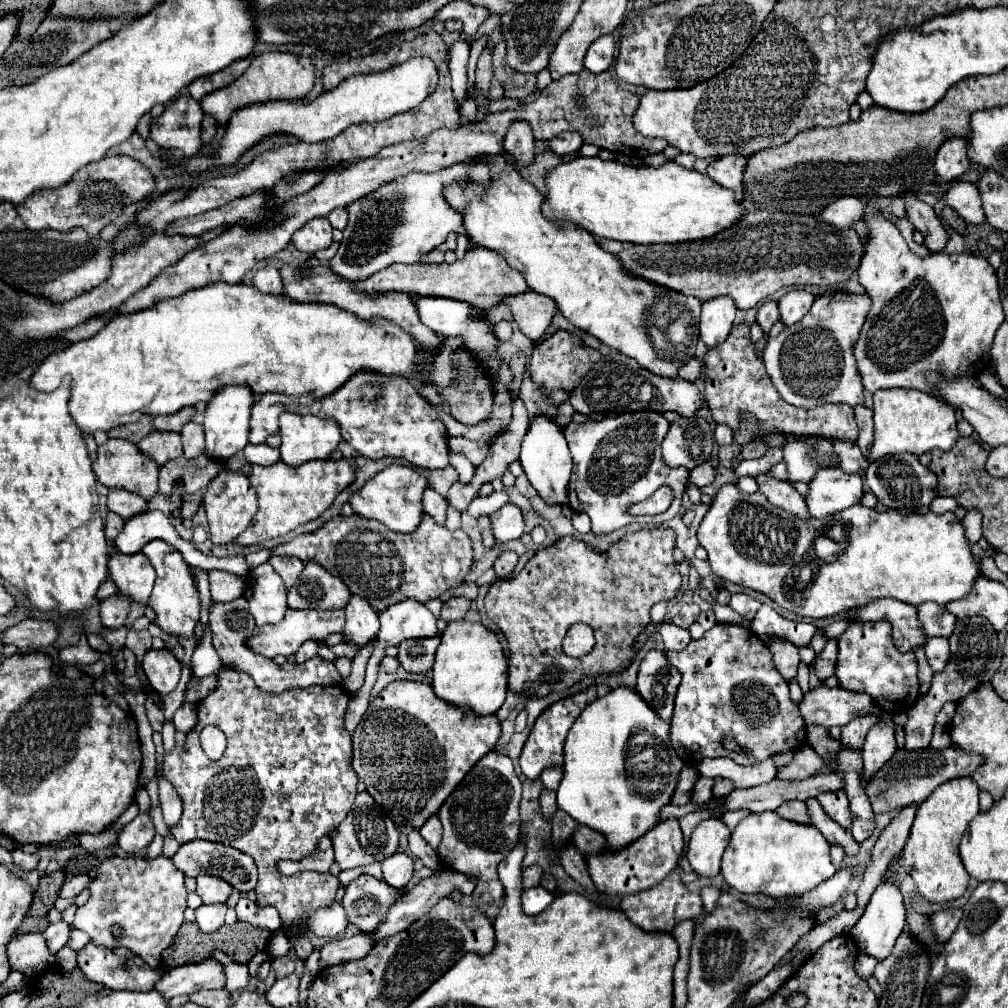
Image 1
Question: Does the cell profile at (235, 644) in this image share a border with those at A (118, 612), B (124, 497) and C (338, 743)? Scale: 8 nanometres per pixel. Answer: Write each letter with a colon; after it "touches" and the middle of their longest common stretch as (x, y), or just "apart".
A: apart
B: apart
C: touches (282, 690)

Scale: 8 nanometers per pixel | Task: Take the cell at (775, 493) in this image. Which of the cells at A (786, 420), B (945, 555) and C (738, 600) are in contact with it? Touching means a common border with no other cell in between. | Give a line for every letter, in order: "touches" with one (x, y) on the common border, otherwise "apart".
A: apart
B: touches (782, 509)
C: apart

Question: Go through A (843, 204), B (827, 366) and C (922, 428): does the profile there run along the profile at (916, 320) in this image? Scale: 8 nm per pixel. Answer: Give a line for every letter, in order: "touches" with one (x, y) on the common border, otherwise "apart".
A: touches (862, 208)
B: touches (857, 341)
C: touches (904, 387)

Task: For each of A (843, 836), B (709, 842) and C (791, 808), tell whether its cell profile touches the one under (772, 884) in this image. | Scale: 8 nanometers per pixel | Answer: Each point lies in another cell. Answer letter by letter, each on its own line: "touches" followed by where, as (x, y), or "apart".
A: touches (821, 833)
B: touches (724, 852)
C: touches (790, 819)

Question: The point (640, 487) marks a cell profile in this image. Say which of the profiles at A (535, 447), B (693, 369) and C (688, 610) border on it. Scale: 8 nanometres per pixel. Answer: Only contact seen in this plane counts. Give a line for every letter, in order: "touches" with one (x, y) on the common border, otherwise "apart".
A: touches (572, 463)
B: apart
C: apart

